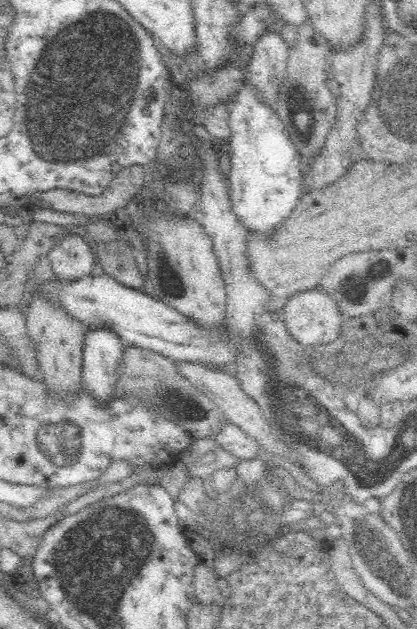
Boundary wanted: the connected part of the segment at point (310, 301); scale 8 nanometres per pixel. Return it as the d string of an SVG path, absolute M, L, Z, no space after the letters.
M321 286L309 290L301 290L285 306L285 324L289 334L305 346L319 346L319 344L329 344L340 336L343 314L336 300L325 292Z

